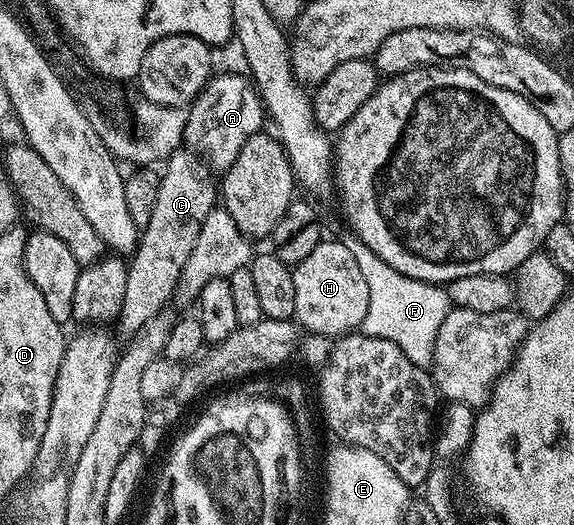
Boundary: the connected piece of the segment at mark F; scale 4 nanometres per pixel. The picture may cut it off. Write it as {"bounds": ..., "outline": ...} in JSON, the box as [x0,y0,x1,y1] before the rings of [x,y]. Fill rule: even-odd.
{"bounds":[348,236,451,367],"outline":[[[356,236],[350,237],[348,244],[351,252],[355,252],[355,260],[359,260],[359,269],[367,279],[369,289],[364,333],[399,344],[411,364],[432,367],[435,336],[439,336],[439,324],[443,324],[451,309],[448,293],[440,285],[420,282],[411,276],[403,276],[403,272],[395,272],[391,264],[383,264],[383,260],[379,260],[379,256],[375,256],[375,252],[371,252],[371,248],[363,245]]]}

